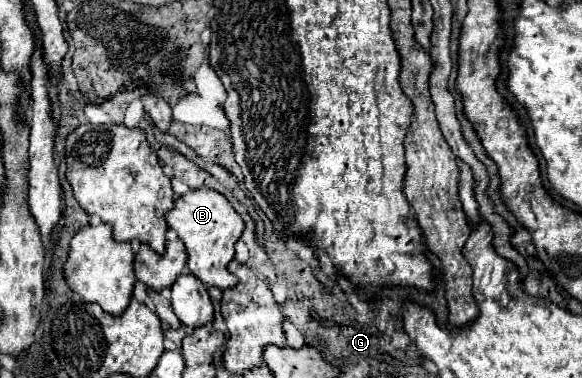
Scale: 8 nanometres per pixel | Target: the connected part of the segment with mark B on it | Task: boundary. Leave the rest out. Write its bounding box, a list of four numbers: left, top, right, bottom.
[167,188,243,290]

